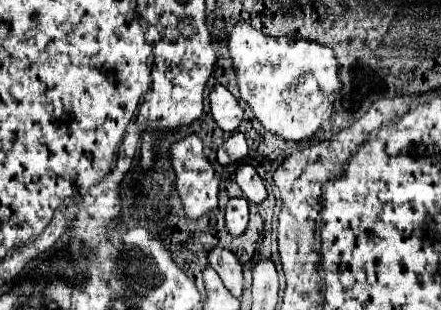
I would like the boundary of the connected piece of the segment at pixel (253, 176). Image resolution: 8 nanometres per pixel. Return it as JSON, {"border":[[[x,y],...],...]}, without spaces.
{"border":[[[240,164],[236,168],[236,182],[238,186],[242,188],[244,196],[250,200],[250,202],[262,202],[266,198],[266,188],[262,184],[262,178],[258,176],[256,168],[250,166],[250,164]]]}

